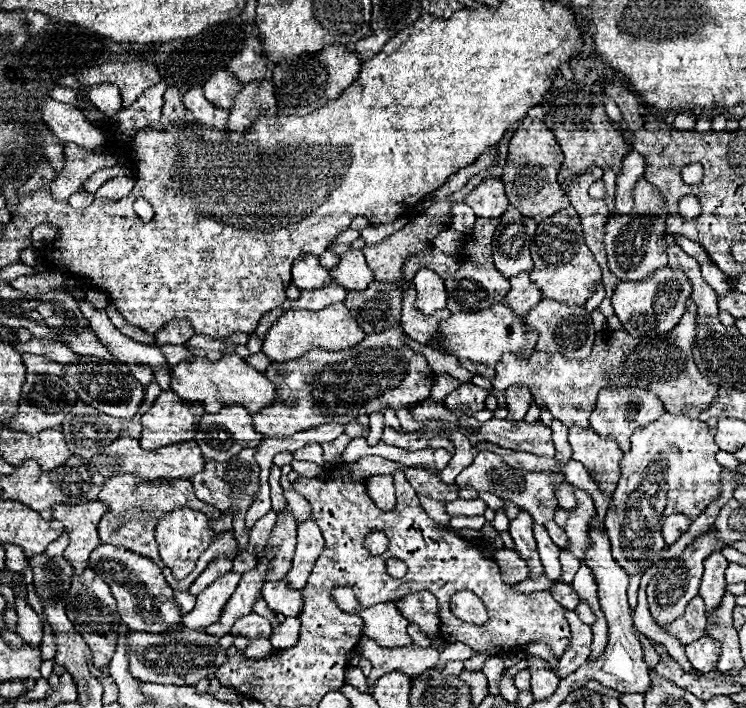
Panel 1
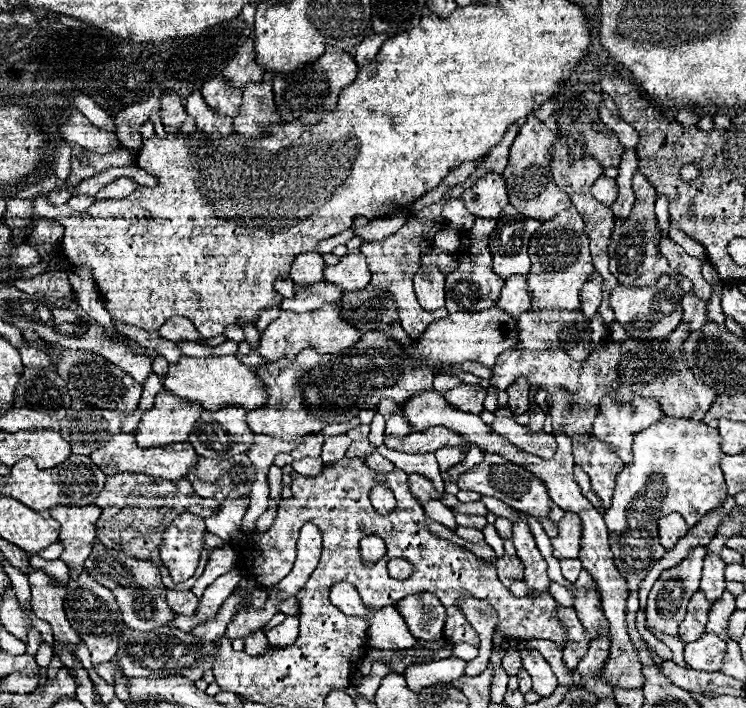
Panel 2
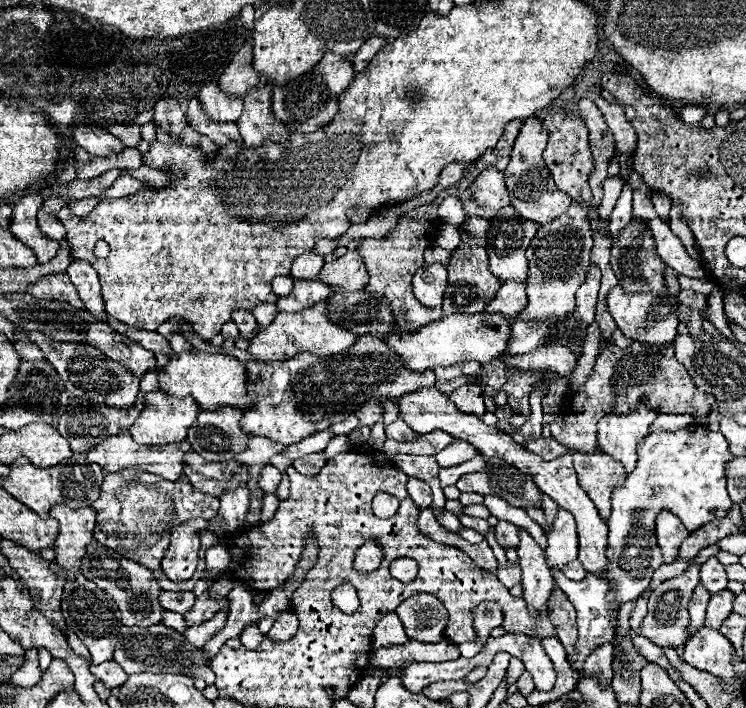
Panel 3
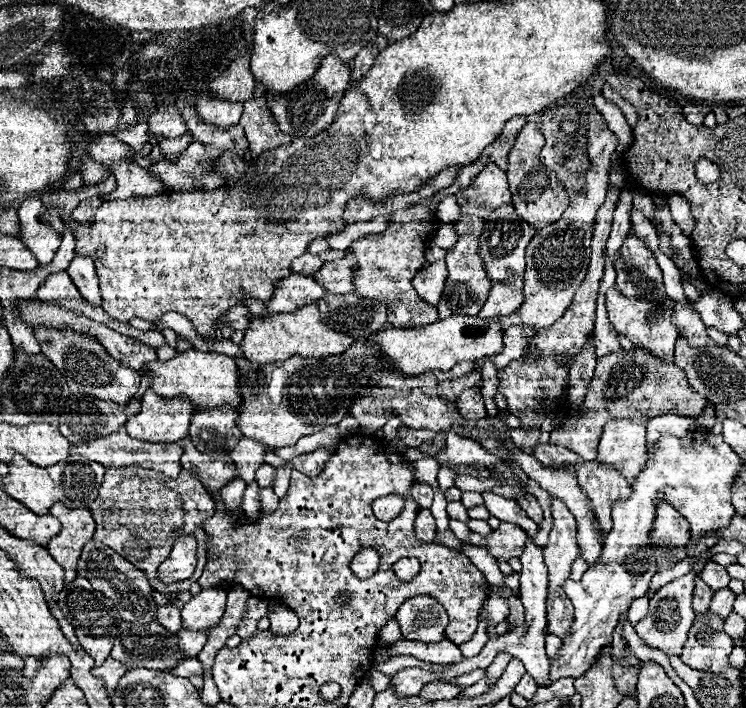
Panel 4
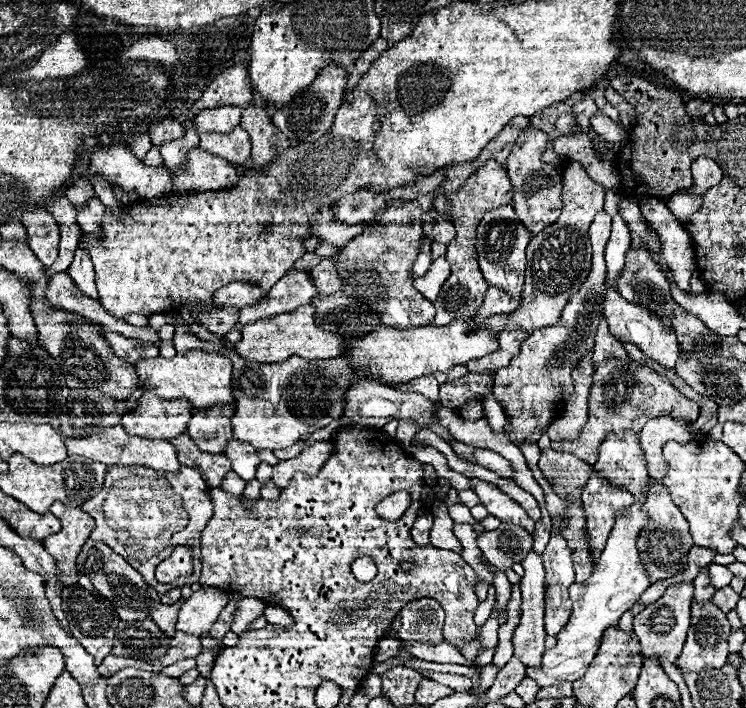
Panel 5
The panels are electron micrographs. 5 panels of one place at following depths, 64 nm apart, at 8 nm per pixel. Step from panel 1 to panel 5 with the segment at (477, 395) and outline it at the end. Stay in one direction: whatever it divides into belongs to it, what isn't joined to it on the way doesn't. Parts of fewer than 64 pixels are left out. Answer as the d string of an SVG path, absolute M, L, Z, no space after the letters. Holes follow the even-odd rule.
M468 402L464 408L460 408L460 416L468 422L474 422L478 418L482 418L482 402Z

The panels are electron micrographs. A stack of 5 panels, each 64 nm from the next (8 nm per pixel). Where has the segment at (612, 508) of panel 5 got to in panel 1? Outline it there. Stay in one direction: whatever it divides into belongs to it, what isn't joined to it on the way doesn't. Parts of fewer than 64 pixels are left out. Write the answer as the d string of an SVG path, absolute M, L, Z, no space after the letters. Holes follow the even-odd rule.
M570 428L568 440L574 450L574 458L586 466L604 496L610 496L616 490L620 476L622 452L618 444L614 440L602 440L590 428Z

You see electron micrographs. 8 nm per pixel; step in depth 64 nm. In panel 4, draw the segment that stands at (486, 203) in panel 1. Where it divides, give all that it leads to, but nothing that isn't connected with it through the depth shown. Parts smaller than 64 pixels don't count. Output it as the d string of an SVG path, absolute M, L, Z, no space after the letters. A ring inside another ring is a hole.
M496 164L484 166L484 170L472 180L472 184L454 196L458 200L462 214L480 216L480 218L488 216L488 212L492 212L498 206L510 204L512 200L506 172Z

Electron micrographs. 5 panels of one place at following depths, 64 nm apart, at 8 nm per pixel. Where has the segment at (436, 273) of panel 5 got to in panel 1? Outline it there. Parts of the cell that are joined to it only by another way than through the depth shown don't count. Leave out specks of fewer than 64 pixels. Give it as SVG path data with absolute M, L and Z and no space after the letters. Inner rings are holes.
M420 268L412 282L418 290L418 296L416 296L418 310L422 310L424 314L432 314L436 310L446 308L444 280L436 272L432 272L430 268Z

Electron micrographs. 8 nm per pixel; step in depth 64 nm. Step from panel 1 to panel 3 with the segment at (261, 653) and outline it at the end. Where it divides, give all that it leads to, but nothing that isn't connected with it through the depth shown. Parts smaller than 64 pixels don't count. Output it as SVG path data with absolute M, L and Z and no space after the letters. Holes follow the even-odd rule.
M252 624L252 626L246 626L246 628L242 630L240 640L242 640L242 644L244 644L246 648L254 650L254 648L258 648L258 644L260 644L260 640L262 640L262 634L260 634L258 626Z

